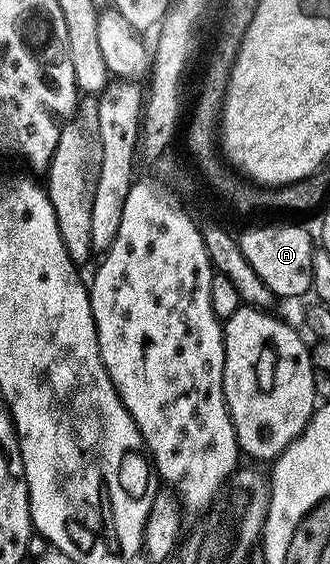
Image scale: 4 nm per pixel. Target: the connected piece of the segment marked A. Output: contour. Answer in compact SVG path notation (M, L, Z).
M256 226L238 241L254 272L271 288L277 299L300 298L312 287L312 238L300 226Z

